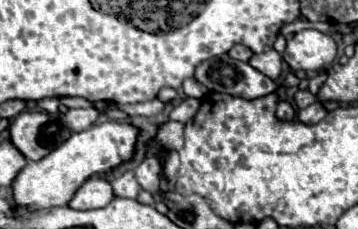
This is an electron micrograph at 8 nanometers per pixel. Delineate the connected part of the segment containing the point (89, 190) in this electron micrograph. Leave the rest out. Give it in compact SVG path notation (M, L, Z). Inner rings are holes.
M94 175L94 177L86 179L84 185L76 191L76 195L70 201L70 207L80 209L80 211L100 209L100 207L106 207L112 199L114 199L112 185L104 177Z

